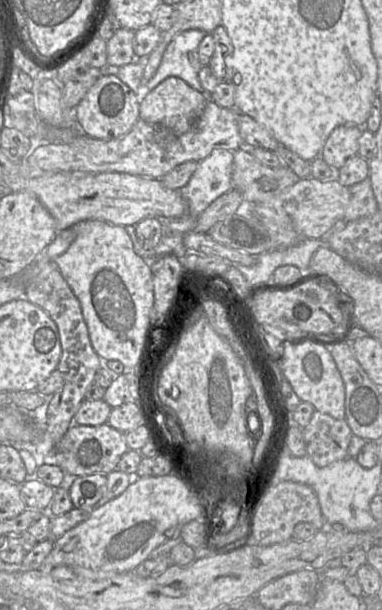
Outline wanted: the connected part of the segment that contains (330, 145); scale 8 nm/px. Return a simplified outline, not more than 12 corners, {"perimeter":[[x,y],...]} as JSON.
{"perimeter":[[336,127],[319,156],[335,171],[358,153],[363,127]]}

